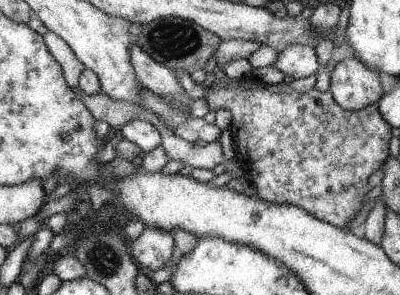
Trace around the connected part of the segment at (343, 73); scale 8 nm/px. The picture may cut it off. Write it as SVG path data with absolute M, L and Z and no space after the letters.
M355 57L337 63L331 77L330 93L337 105L345 111L361 111L377 104L384 95L380 73L363 67Z

